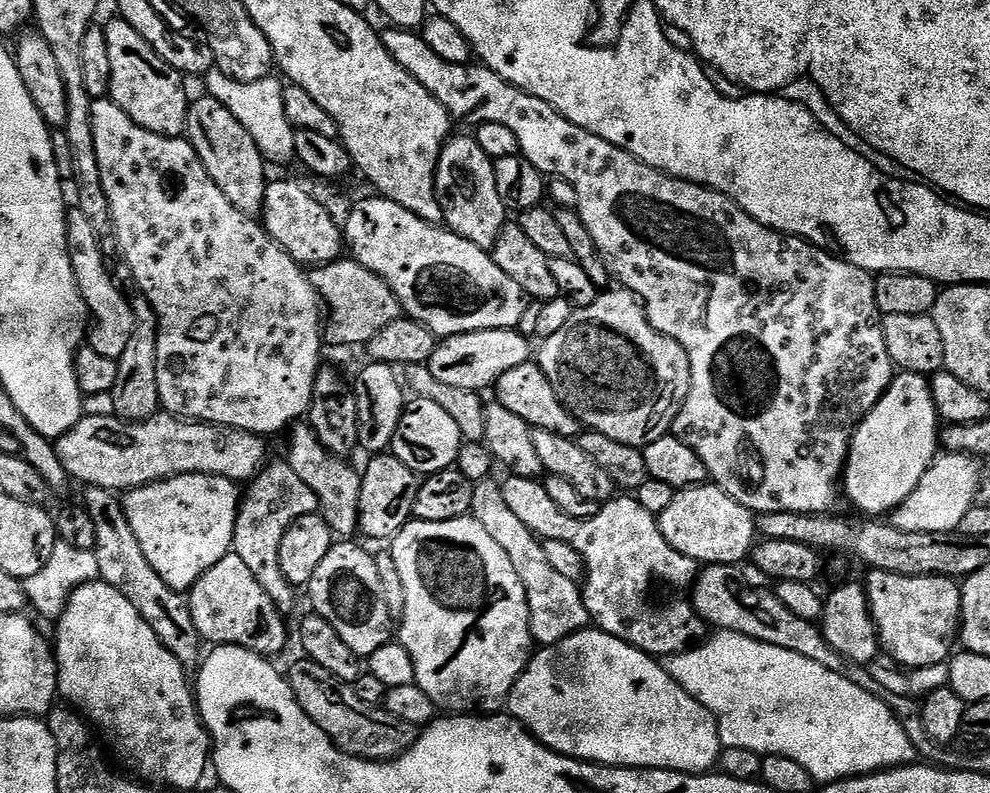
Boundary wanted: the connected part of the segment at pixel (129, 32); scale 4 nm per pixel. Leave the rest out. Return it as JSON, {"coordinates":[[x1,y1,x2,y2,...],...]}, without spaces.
{"coordinates":[[113,18,103,29,110,50,110,99,138,126,159,136,183,137,190,103,190,95,184,89,185,77,170,62,162,62,154,54,154,46,124,20]]}

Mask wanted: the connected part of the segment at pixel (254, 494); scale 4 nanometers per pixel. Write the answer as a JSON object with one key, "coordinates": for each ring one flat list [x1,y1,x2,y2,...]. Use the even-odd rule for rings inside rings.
{"coordinates":[[280,462,277,468,269,467,247,485,246,495,240,505,240,513,236,515,236,530,232,539,232,552,258,578,258,586,266,590,281,613,288,614,295,602,294,586,282,574,282,566,278,562,278,546,282,546,282,534,300,516,317,511,316,495,287,463]]}

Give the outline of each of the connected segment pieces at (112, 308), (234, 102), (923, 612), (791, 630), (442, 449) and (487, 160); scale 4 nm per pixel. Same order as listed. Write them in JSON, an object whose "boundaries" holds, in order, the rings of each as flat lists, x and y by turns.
{"boundaries":[[[79,206,73,207,68,213,68,253,72,269,76,275,76,285,88,303,91,316,90,331,86,336,87,347,98,350,98,354,117,361,126,350,126,346,134,338,132,332,136,328,136,316,130,305,124,301,120,288,114,277,108,273,108,264,104,261,104,252,100,249,102,237,90,226,90,218,82,214]],[[213,70,206,77,207,95,213,96,238,122,242,122,245,130,256,139,256,145,269,161,292,160,295,157,294,138,296,129,286,118,286,102,284,101,285,85,275,80,275,75,269,74,254,82,231,80,225,72]],[[875,570,869,571,867,575,868,610,876,626,879,647,883,651,885,648,904,670,930,667,947,661,953,651,952,639,955,641,958,636,961,585,947,576,899,576]],[[723,564,705,567,699,573,694,585,694,603,696,614,713,629,737,632,743,636,754,638,770,646,782,646,786,650,794,650,794,654,802,654,802,658,810,658,831,672,843,673,846,661,843,656,824,641,823,631,810,620,798,618,798,614,790,614,786,606,771,591,755,592,744,584,739,584,734,577,728,576,729,569]],[[412,398,405,403,404,413,398,422,398,430,392,439,391,455,397,456,411,472,427,478,435,472,446,472,460,456,462,437,458,422,442,410,436,402]],[[453,134,444,143,436,167,436,197,442,206,444,224,449,232,456,232,485,250,491,250,494,242,498,242,498,234,503,230,510,212,502,194,498,194,495,163,486,150,478,146,475,135]]]}

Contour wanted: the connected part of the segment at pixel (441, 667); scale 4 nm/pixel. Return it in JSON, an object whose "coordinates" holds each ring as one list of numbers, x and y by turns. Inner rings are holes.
{"coordinates":[[471,515,462,518,454,518,450,522,426,522,415,518,408,521,408,525,390,541,390,551,394,558,394,566,398,566,398,578,402,578,404,587,404,597,406,598,406,610,404,619,398,624,398,640,403,644,405,650,409,652,413,660,413,670,415,672,415,683,435,702,437,709,448,714,496,714,505,707,508,695,512,693,512,687,516,680,528,667,530,651,528,647,533,647,532,627,530,626,530,614,528,613,528,599,510,562,506,555,506,550,486,534,486,529,477,520,473,520]]}

